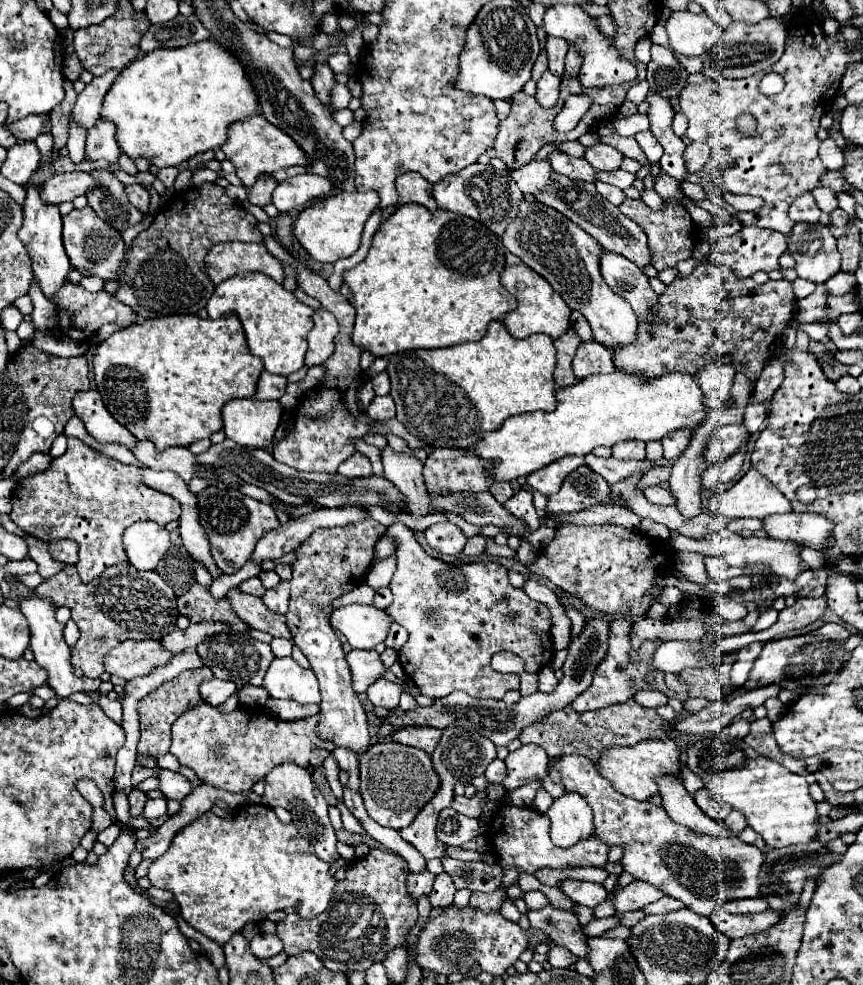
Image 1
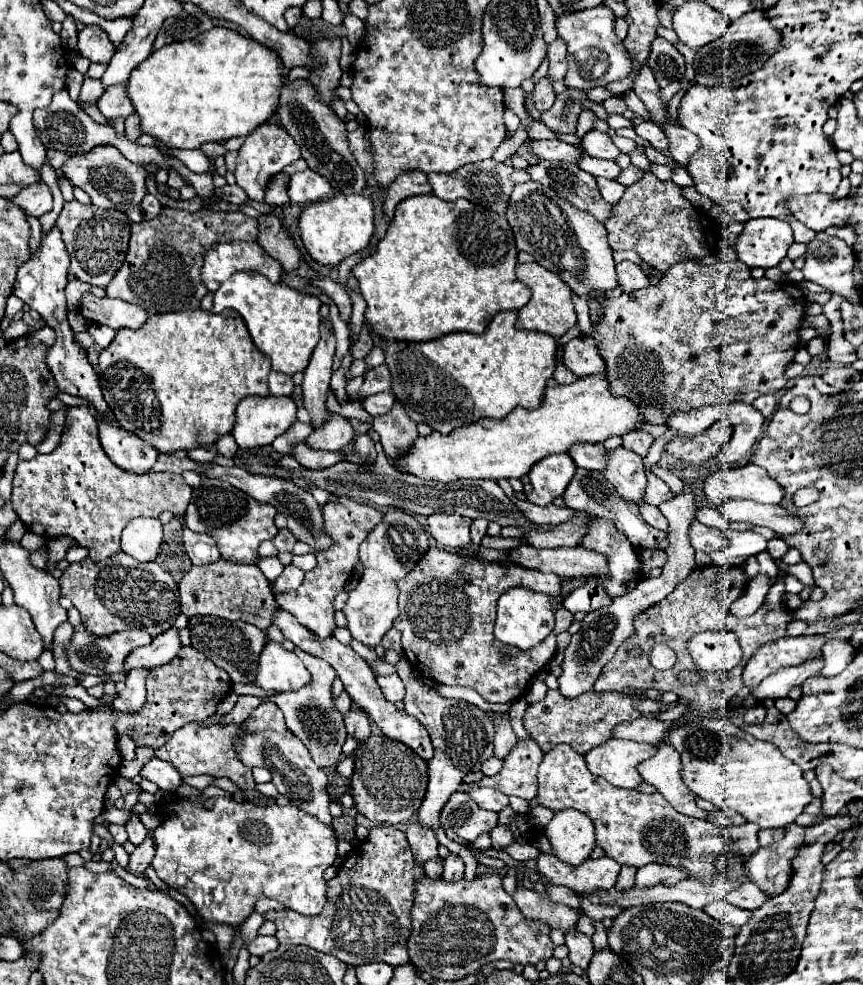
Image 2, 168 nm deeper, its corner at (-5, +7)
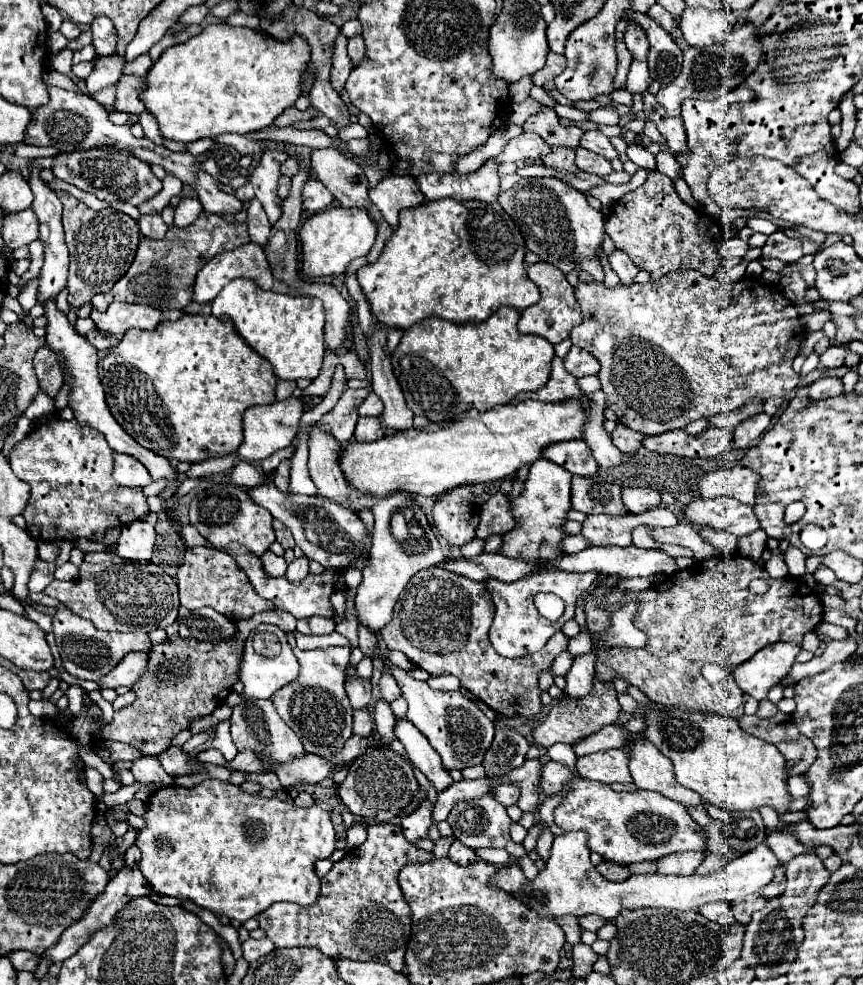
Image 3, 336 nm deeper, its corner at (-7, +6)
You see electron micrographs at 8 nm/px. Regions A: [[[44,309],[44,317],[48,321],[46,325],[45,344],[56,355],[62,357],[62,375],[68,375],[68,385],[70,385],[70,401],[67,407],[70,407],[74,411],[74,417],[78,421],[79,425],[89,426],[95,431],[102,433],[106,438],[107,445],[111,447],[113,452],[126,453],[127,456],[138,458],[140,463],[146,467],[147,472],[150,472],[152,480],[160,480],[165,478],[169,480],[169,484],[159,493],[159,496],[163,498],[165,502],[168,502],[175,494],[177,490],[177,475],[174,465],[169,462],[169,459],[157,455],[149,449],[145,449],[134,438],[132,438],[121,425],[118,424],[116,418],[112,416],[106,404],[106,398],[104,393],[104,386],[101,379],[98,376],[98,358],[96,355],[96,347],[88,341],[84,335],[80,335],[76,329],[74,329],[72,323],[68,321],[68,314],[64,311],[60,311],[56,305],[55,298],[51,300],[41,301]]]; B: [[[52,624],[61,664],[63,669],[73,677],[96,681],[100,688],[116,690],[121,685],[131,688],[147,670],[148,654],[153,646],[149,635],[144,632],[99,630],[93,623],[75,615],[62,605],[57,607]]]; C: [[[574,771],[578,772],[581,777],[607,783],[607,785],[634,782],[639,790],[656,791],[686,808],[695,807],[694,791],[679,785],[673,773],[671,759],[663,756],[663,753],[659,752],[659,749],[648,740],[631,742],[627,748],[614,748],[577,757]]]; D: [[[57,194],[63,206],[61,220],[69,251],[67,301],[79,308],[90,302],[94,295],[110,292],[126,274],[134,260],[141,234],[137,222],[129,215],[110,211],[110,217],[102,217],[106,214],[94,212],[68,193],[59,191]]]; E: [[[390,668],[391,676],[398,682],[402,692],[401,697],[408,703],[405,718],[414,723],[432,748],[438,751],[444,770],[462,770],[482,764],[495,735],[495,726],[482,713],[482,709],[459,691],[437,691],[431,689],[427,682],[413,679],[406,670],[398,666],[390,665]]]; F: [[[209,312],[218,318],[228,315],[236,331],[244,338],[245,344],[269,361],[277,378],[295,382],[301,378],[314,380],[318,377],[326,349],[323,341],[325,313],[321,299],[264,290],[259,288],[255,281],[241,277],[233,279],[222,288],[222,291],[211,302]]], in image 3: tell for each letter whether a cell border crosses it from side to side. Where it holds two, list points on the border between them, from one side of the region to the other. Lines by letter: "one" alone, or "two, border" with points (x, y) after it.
A: one
B: two, border (148, 651), (129, 652), (97, 682)
C: two, border (627, 748), (629, 753), (628, 770), (633, 781)
D: one
E: one
F: one

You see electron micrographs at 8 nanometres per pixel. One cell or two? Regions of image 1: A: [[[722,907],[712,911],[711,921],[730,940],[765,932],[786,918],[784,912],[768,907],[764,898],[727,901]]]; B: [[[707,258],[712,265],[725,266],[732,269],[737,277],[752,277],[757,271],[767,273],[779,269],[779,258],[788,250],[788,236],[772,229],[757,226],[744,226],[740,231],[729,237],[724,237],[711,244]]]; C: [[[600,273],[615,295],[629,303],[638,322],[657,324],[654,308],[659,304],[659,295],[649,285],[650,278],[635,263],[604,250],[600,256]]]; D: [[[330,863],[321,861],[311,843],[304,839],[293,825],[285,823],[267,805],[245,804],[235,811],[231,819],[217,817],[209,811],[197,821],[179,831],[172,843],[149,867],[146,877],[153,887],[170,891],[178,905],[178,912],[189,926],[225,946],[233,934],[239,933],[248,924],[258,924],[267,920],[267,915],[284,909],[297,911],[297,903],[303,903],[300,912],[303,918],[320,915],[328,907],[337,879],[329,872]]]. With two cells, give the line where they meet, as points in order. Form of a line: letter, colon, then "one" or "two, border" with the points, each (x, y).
A: two, border (768, 907), (760, 912), (748, 914), (731, 913), (723, 910)
B: one
C: one
D: one

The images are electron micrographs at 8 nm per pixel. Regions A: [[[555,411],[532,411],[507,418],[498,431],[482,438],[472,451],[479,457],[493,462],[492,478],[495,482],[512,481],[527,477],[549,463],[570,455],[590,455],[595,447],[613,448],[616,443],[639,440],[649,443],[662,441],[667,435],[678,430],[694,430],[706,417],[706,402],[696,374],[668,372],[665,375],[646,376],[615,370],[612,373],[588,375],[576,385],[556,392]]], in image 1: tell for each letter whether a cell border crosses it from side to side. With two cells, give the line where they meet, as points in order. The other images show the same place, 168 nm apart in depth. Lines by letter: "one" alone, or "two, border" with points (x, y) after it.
A: one

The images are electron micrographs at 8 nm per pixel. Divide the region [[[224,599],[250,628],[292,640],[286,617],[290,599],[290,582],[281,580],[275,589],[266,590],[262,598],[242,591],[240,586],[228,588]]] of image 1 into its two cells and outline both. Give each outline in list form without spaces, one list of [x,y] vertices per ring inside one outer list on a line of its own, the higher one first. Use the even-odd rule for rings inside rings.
[[[281,580],[275,589],[266,590],[262,597],[263,604],[274,613],[285,616],[288,611],[288,601],[290,599],[290,582]]]
[[[233,586],[228,588],[224,599],[250,628],[270,633],[274,638],[284,637],[284,639],[292,640],[286,617],[267,609],[262,598],[242,591],[240,586]]]

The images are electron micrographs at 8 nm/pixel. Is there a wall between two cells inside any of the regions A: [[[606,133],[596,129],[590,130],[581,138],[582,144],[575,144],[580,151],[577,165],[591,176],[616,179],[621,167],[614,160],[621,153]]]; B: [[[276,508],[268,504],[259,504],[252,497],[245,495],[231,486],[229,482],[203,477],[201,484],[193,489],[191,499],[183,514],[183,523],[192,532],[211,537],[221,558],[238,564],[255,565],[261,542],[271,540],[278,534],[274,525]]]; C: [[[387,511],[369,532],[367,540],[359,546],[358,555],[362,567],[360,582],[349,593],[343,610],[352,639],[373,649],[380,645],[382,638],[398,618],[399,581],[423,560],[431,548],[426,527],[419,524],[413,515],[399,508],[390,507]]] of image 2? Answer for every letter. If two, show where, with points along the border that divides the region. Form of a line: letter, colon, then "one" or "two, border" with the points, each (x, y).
A: two, border (581, 144), (582, 148), (593, 157), (611, 159), (613, 161)
B: one
C: one

